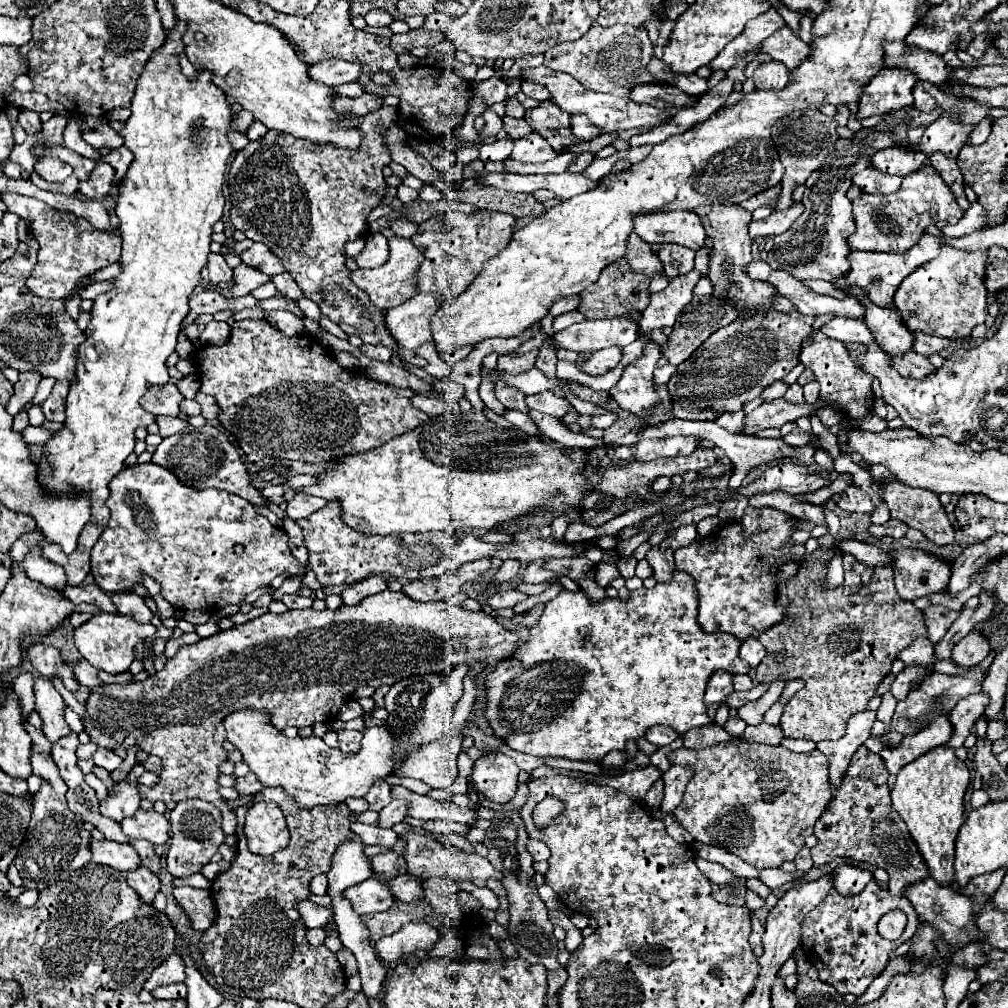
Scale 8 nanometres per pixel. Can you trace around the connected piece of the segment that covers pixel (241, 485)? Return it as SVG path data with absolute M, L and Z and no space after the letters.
M206 424L200 430L192 428L190 432L178 432L174 436L168 436L156 448L156 452L152 456L152 462L168 468L184 484L188 484L192 488L198 488L198 490L202 490L202 488L220 488L220 490L234 492L234 494L246 498L252 504L266 506L264 496L254 486L250 486L248 470L246 470L238 450L236 450L236 446L228 438L228 434L224 434L222 428L214 428L214 426Z

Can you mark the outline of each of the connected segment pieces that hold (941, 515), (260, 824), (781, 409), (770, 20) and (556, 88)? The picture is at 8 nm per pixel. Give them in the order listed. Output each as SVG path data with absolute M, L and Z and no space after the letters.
M884 482L884 496L882 500L888 504L890 508L890 514L892 518L896 520L902 520L906 522L908 526L920 530L928 540L932 540L934 544L952 544L954 542L954 536L956 536L956 528L950 524L948 520L948 514L944 510L944 506L940 504L938 500L938 494L934 492L928 492L928 490L918 490L918 488L912 488L912 486L906 486L904 482Z
M256 802L246 814L246 838L254 854L274 854L290 842L284 814L276 802Z
M784 398L772 400L772 402L762 402L754 412L746 414L744 418L744 434L752 436L758 434L760 430L766 428L780 428L784 422L794 422L800 416L812 416L814 408L822 408L820 402L814 406L808 404L788 404Z
M770 8L768 12L764 12L758 18L750 20L746 24L744 34L740 34L736 40L732 40L724 48L724 52L716 60L712 60L710 68L712 70L730 70L738 60L742 60L746 54L756 50L762 40L766 40L768 36L772 36L776 30L780 30L784 26L786 26L786 22L778 14L778 10Z
M540 66L540 68L534 68L534 70L526 70L522 74L524 80L532 80L532 82L538 82L538 84L544 84L552 98L556 98L556 104L570 112L570 114L586 114L588 120L604 130L604 132L616 132L616 130L630 130L630 128L642 128L642 126L660 126L664 122L668 122L670 118L666 116L664 110L658 110L658 108L652 108L648 104L636 104L632 102L630 98L620 98L620 96L614 96L614 94L602 94L602 92L592 92L584 86L578 84L576 78L564 74L564 72L554 72L546 66Z

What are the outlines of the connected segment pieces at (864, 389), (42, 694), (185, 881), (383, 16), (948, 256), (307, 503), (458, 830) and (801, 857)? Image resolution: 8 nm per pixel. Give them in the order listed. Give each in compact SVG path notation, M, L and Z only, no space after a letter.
M814 330L802 344L800 362L810 368L820 382L820 398L824 404L836 404L836 412L840 412L848 420L866 418L874 412L874 392L872 392L872 376L864 370L856 368L848 356L848 350L838 340L828 340L824 332Z
M36 678L34 684L34 694L36 694L36 712L44 720L44 734L48 736L50 742L56 742L62 736L70 734L70 728L64 720L64 700L62 696L54 690L52 682L48 678Z
M201 873L193 874L187 878L174 879L174 887L190 886L198 889L210 889L212 882L205 878Z
M370 10L366 16L364 16L366 24L368 26L388 26L394 22L392 14L388 14L386 10Z
M940 248L940 256L922 264L898 288L894 300L900 316L910 332L922 330L940 338L968 338L976 324L986 320L986 294L984 288L986 252L960 252L958 248Z
M296 494L286 506L286 514L294 520L300 520L300 518L308 518L312 512L324 508L326 500L322 498L316 498L316 496L308 496L308 494Z
M432 820L426 822L424 828L428 832L440 832L440 834L458 834L462 838L468 838L470 828L464 828L464 824L456 824L456 822L446 822L446 820Z
M804 846L804 848L796 854L794 864L796 864L798 870L808 870L808 868L812 868L812 858L810 858L810 848L808 848L808 846Z

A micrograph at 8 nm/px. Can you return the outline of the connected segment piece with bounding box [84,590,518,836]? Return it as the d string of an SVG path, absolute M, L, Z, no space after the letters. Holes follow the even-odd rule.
M380 592L364 598L356 608L338 610L288 610L284 614L266 612L242 626L232 626L230 630L220 630L210 638L196 644L182 646L174 658L166 662L166 668L148 676L144 682L136 684L106 684L94 688L86 702L84 730L90 734L92 742L98 746L116 750L118 746L130 748L140 746L148 754L162 758L164 770L160 772L160 782L154 788L142 786L142 798L180 802L186 798L200 798L216 808L220 808L224 820L224 834L234 834L237 827L234 808L224 806L224 798L218 788L218 766L226 761L228 753L222 744L226 740L226 730L222 720L236 712L238 708L256 708L272 716L272 724L280 730L288 726L314 726L316 722L334 722L342 704L352 696L352 692L362 686L384 686L394 684L412 674L426 672L448 672L456 662L464 660L468 664L482 662L486 666L496 666L500 660L510 658L516 652L516 634L508 632L496 622L494 616L486 612L470 612L462 606L450 606L448 602L416 602L402 592ZM462 646L462 656L452 656L454 650Z

